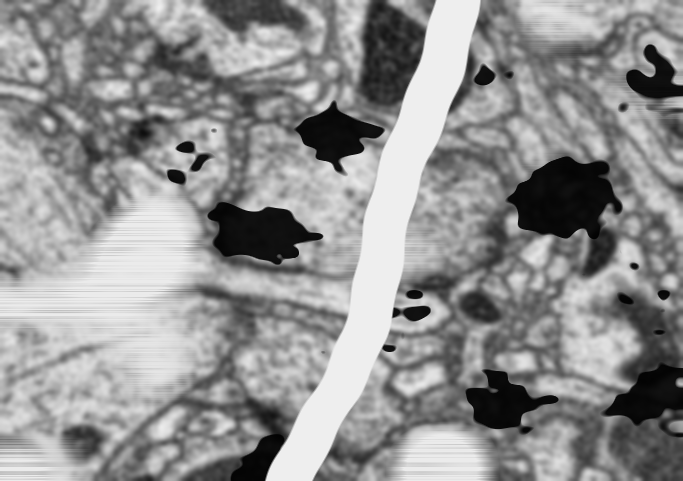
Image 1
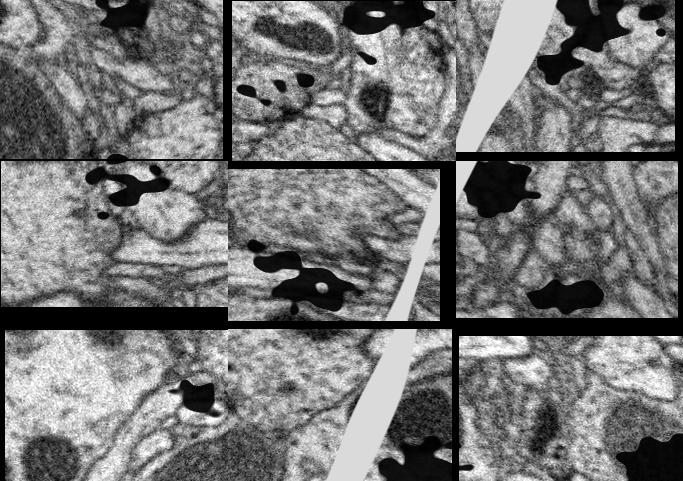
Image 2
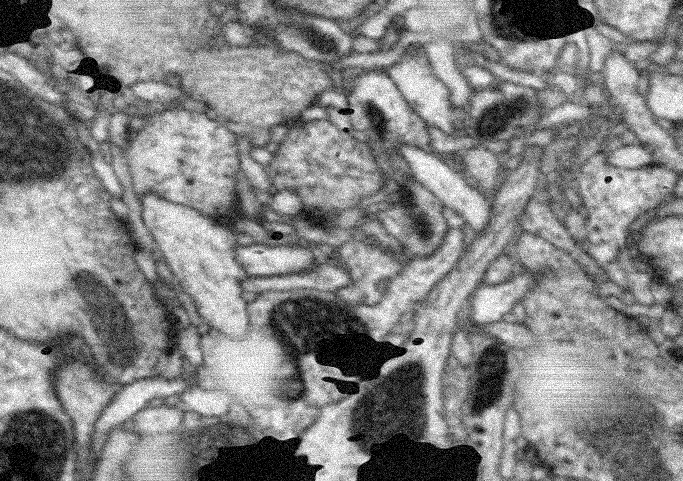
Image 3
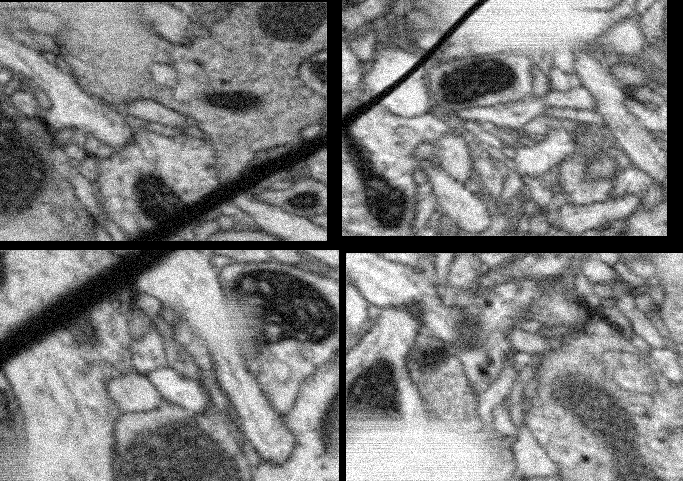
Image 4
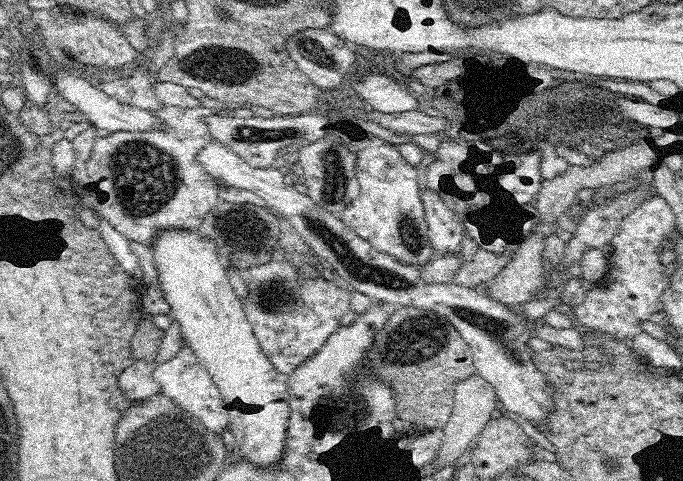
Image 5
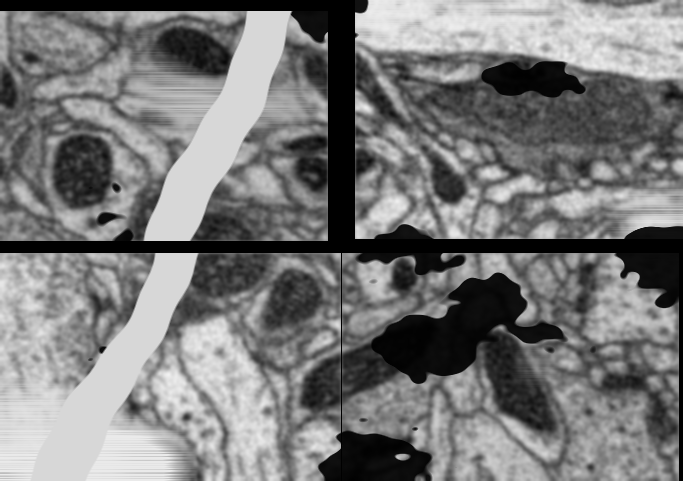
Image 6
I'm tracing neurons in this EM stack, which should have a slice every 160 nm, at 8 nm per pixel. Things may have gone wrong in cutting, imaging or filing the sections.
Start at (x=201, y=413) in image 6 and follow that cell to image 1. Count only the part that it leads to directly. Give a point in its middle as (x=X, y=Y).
(x=212, y=421)

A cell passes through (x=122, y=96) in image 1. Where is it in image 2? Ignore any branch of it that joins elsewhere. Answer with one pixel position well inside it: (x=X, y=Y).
(x=145, y=76)

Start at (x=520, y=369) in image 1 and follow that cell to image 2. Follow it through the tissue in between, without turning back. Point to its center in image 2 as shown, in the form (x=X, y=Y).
(x=535, y=370)

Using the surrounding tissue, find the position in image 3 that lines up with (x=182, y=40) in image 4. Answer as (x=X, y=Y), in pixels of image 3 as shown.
(x=181, y=20)

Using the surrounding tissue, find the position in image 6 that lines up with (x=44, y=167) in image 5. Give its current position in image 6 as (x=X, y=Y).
(x=14, y=160)

